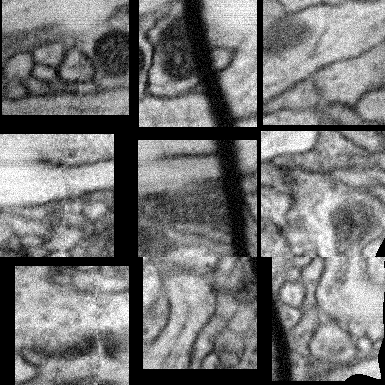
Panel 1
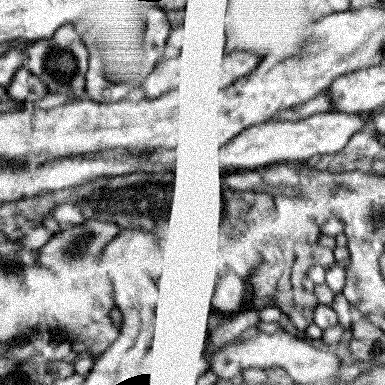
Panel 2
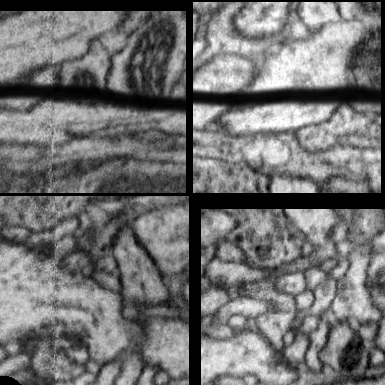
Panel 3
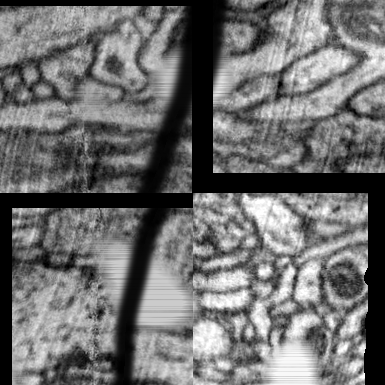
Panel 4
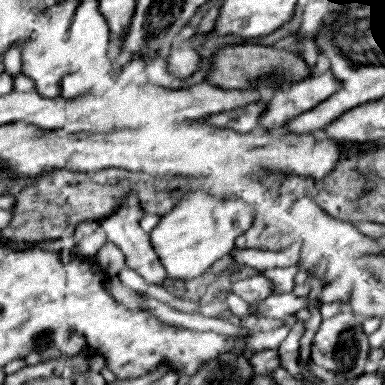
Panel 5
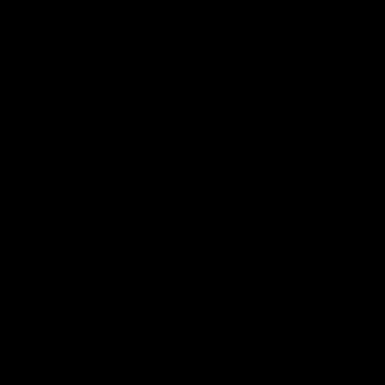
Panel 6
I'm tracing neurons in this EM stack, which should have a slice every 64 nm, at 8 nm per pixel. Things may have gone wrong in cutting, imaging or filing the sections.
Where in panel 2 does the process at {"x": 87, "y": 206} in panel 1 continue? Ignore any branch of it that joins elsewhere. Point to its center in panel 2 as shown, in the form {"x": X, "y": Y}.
{"x": 66, "y": 213}

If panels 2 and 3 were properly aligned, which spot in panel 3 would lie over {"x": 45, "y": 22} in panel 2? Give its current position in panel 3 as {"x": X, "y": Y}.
{"x": 73, "y": 46}

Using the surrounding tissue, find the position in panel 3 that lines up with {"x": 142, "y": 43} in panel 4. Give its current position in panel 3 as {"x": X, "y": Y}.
{"x": 109, "y": 60}

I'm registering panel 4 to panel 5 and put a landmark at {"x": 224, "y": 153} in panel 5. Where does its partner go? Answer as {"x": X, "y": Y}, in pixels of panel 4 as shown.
{"x": 220, "y": 130}

